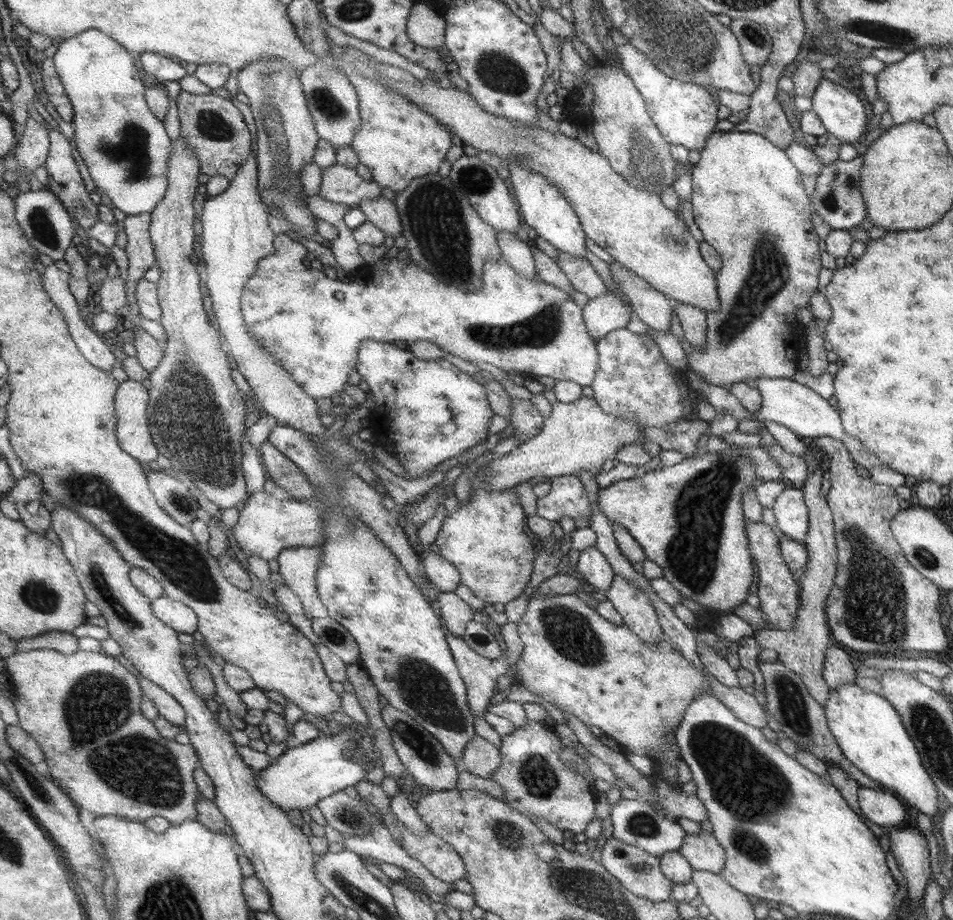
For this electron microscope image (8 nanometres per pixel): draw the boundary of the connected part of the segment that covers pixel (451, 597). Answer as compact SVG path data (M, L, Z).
M454 592L440 593L437 598L437 606L440 608L439 618L442 620L446 632L463 637L468 623L474 620L474 611L462 598Z

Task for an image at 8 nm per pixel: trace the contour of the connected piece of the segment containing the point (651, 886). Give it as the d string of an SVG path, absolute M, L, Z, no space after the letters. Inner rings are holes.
M611 836L602 847L600 863L603 863L632 894L639 895L639 898L651 899L653 902L672 902L670 894L673 882L662 873L659 857L648 854L642 848L624 844Z

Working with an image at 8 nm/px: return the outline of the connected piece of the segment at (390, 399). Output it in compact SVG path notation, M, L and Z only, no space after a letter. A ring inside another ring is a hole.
M364 339L357 354L355 370L368 384L368 392L374 396L376 402L368 417L374 441L398 459L412 479L427 477L438 464L466 453L485 441L489 435L491 419L496 414L487 392L484 392L484 386L474 382L466 372L462 372L446 358L424 361L410 354L408 348L396 348L396 344ZM446 424L448 430L444 432L442 426Z

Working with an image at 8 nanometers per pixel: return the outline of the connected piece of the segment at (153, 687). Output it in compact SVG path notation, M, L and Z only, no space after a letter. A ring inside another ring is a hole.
M137 673L136 678L139 679L140 686L144 689L144 698L154 703L154 707L158 709L159 716L176 724L176 726L184 726L186 723L187 710L183 705L163 687L152 682L151 679L144 678L142 674Z

